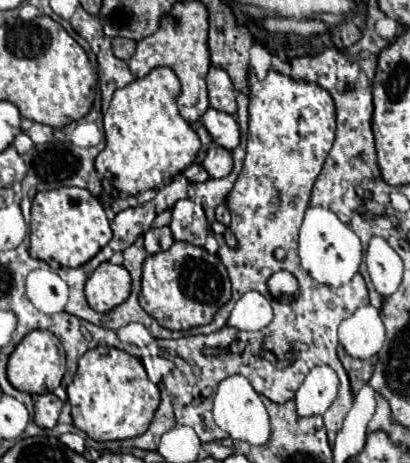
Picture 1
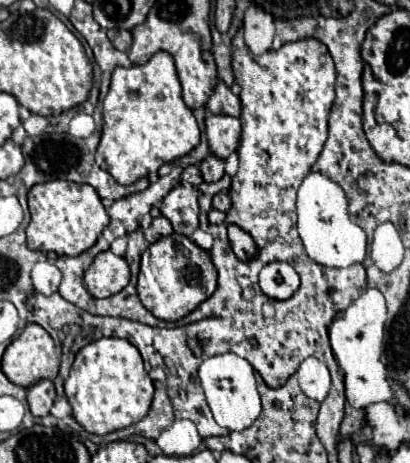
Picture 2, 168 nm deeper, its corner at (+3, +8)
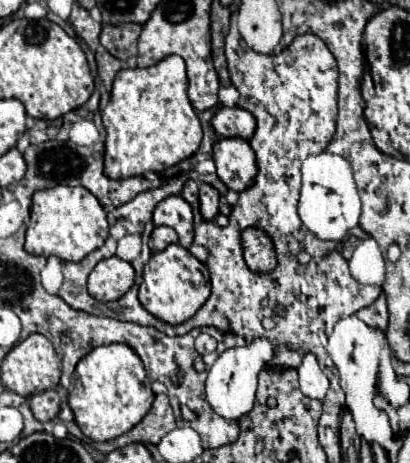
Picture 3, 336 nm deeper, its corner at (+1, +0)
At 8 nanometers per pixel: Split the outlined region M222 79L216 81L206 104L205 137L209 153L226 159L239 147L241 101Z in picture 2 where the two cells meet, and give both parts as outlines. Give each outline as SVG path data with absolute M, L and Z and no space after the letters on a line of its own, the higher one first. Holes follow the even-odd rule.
M218 79L206 104L206 112L211 114L228 114L228 116L240 118L240 98L237 95L235 96L230 90L230 87L222 79Z
M228 114L205 115L205 137L209 153L226 159L239 147L241 119Z

